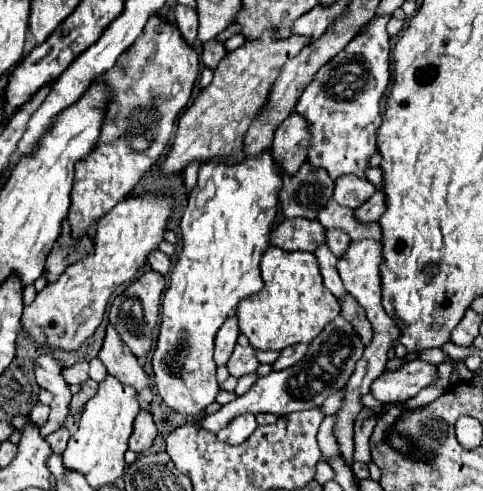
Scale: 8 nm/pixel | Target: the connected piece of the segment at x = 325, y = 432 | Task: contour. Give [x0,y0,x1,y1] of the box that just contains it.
[318,415,340,459]

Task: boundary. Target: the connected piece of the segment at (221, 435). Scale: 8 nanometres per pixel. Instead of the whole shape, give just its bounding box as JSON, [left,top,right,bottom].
[218,415,256,445]

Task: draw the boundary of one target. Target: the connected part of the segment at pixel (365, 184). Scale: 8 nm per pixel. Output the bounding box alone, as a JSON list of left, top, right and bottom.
[334,175,376,209]

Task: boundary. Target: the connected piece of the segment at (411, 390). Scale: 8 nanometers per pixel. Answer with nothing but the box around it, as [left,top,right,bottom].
[372,359,438,405]

